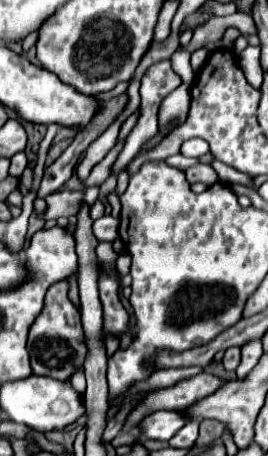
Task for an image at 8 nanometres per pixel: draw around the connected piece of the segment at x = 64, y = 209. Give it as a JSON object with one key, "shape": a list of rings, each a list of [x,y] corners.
{"shape":[[[59,190],[55,194],[49,194],[45,198],[47,210],[41,214],[43,220],[57,220],[61,216],[75,216],[83,206],[85,192],[71,192],[71,190]]]}

